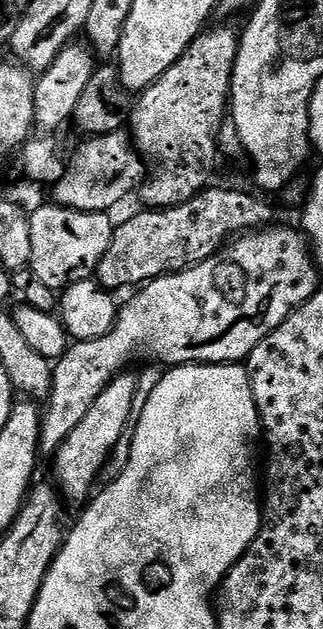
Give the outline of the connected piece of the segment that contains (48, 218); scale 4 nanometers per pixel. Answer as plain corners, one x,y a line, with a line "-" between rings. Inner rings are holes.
47,203
41,209
31,210
30,223
30,273
48,289
63,291
68,286
87,281
95,274
106,247
110,247
114,221
108,213
87,213
77,209
63,209

